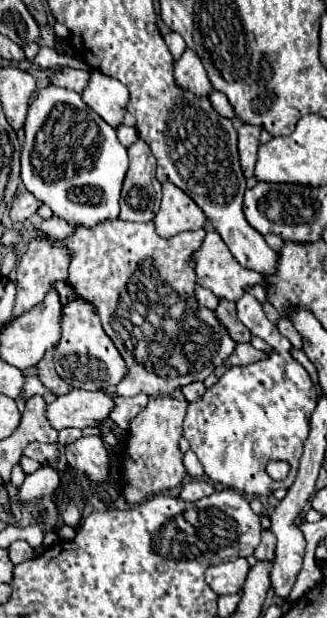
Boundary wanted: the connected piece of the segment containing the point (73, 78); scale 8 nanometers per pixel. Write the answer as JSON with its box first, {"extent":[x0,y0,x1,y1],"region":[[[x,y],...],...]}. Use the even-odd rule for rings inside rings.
{"extent":[52,67,90,93],"region":[[[64,67],[62,71],[58,71],[52,77],[52,83],[60,85],[60,87],[66,87],[66,89],[72,89],[76,93],[82,93],[86,89],[86,85],[88,85],[88,79],[90,79],[90,75],[86,71]]]}

